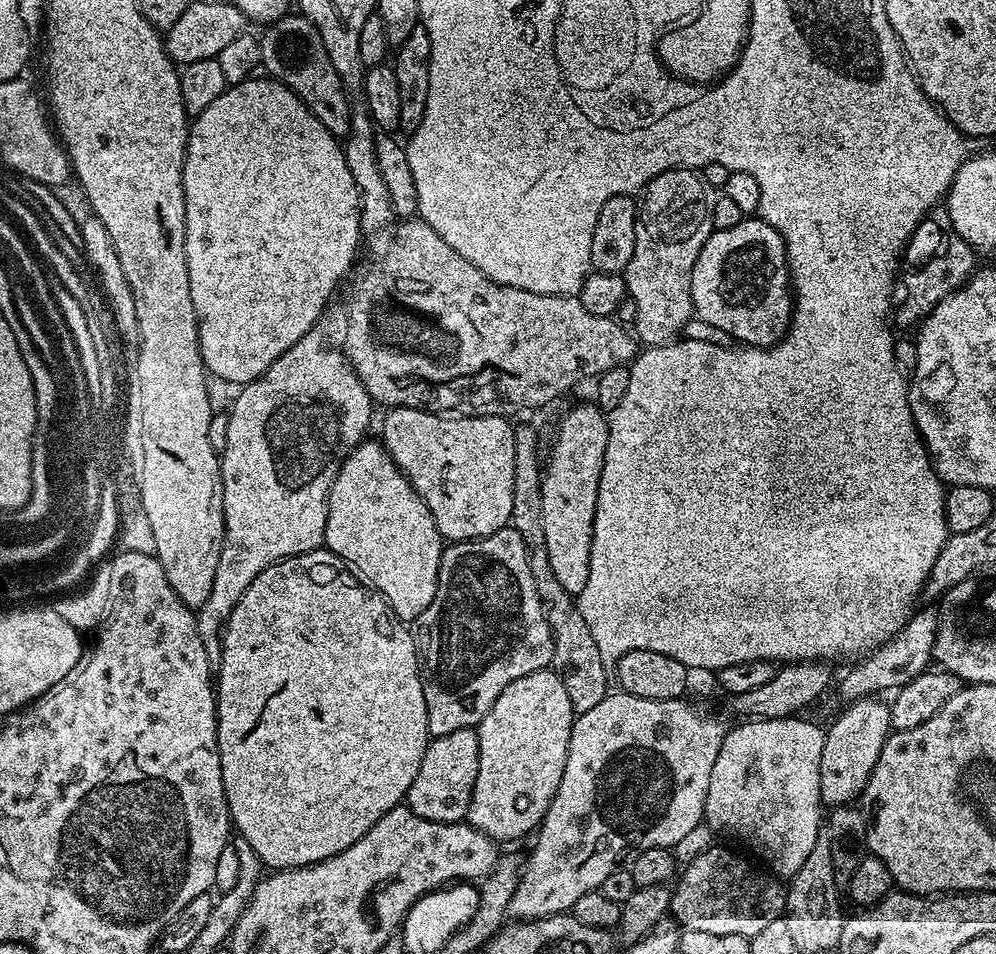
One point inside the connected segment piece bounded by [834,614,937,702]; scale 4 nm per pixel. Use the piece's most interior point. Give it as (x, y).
(900, 660)

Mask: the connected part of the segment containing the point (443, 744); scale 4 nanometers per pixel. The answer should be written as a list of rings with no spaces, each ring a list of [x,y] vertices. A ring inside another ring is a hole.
[[[473,729],[454,730],[454,734],[429,739],[422,766],[418,766],[418,775],[408,791],[406,807],[430,822],[454,824],[463,821],[468,814],[477,778],[478,738]]]

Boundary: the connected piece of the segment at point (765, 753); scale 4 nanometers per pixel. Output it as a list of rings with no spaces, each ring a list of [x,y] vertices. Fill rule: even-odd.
[[[799,715],[787,716],[786,718],[774,718],[773,720],[762,720],[759,718],[748,718],[737,728],[729,727],[724,733],[722,750],[718,750],[718,762],[714,762],[714,770],[710,770],[710,790],[706,790],[706,806],[704,807],[703,823],[712,829],[713,833],[720,834],[724,831],[726,835],[749,844],[756,852],[761,852],[766,859],[772,860],[771,871],[780,878],[791,878],[795,872],[802,870],[802,862],[810,858],[810,850],[814,850],[814,842],[822,834],[822,816],[820,820],[820,763],[822,762],[822,746],[824,745],[825,729],[819,728],[812,720],[800,720]]]

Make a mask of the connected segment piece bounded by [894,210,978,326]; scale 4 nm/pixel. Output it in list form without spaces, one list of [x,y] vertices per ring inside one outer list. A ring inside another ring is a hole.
[[[936,210],[931,213],[929,219],[920,223],[916,230],[916,235],[908,242],[908,247],[904,250],[902,257],[902,271],[898,276],[898,284],[902,289],[904,287],[904,297],[899,297],[898,307],[894,312],[894,320],[900,324],[919,325],[925,316],[929,316],[936,308],[938,302],[942,302],[947,296],[961,288],[972,273],[977,271],[978,263],[977,253],[964,241],[961,236],[952,230],[952,223],[948,221],[947,211]]]

